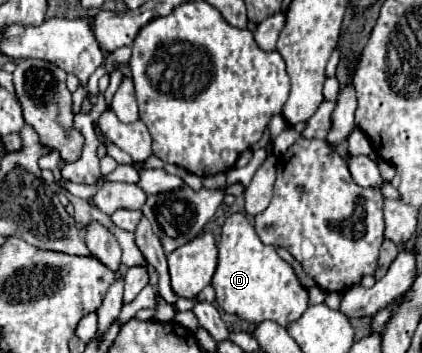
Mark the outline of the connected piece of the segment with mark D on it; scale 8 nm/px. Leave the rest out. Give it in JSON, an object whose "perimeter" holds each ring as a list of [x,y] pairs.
{"perimeter":[[[243,213],[227,217],[219,237],[219,265],[213,275],[217,303],[227,313],[235,313],[245,321],[261,323],[271,319],[281,327],[297,321],[309,307],[307,289],[301,285],[293,267],[281,259],[273,245],[265,245]]]}

